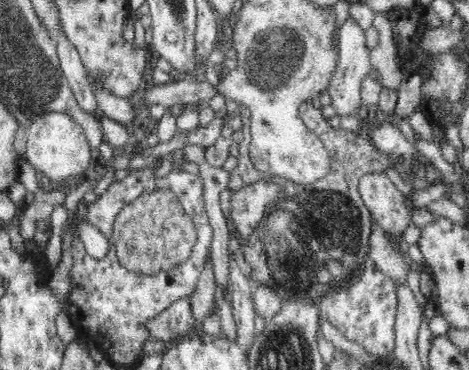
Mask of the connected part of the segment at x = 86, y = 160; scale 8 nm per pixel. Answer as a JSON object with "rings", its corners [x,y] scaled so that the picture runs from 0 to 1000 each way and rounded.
{"rings":[[[107,303],[70,327],[55,343],[51,395],[51,432],[104,486],[136,486],[177,470],[205,424],[192,403],[179,351],[139,305]]]}

